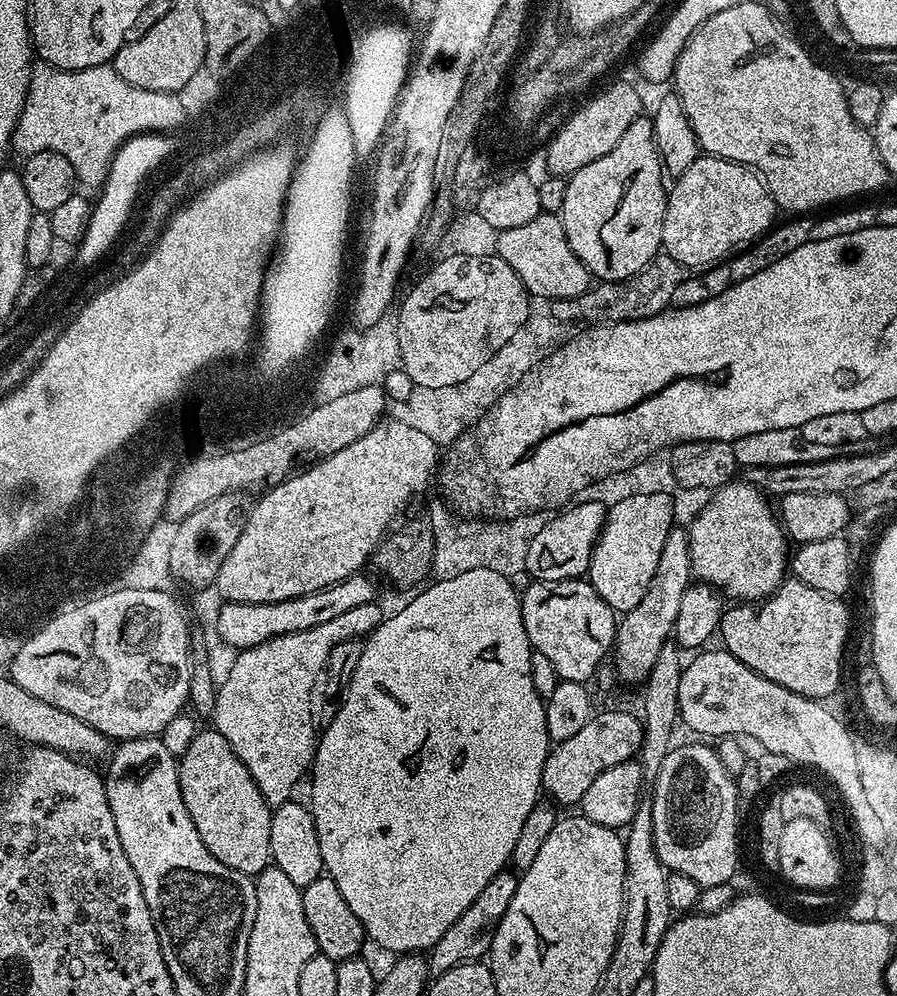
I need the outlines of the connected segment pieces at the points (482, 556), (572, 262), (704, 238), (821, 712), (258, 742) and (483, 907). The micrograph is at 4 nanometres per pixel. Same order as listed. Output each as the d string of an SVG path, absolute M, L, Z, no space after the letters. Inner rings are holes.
M426 512L427 520L436 520L436 570L433 577L436 580L454 578L458 574L466 574L466 570L478 570L479 568L493 567L495 556L500 556L504 548L512 552L512 560L515 567L520 570L526 569L526 554L530 554L530 542L532 535L532 524L528 520L515 518L489 518L485 524L460 524L460 520L452 520L448 512ZM480 530L484 530L484 542L478 536L472 536Z
M541 214L530 218L522 226L514 226L498 231L495 255L514 270L525 286L529 297L544 296L554 300L572 300L576 294L581 294L590 288L590 273L588 267L570 250L570 242L566 238L566 230L562 226L559 215Z
M701 154L690 166L690 170L675 177L673 184L676 185L673 188L671 185L668 192L668 205L662 222L662 252L674 258L674 262L684 265L685 269L701 270L721 263L741 246L764 236L777 223L776 201L772 199L767 184L751 167L724 160L721 156Z
M725 648L699 651L689 665L683 667L679 680L679 719L694 732L704 738L717 740L723 736L746 736L760 742L765 752L780 754L792 762L802 763L818 768L826 774L830 781L846 781L854 784L860 777L857 767L859 751L845 724L830 710L825 703L810 699L808 696L796 694L780 683L759 675L752 668Z
M373 602L366 606L354 606L354 610L346 610L346 614L333 618L323 626L282 634L253 648L237 651L236 661L228 668L228 677L219 681L214 713L215 731L230 742L234 754L244 763L246 770L250 770L258 790L262 790L262 798L266 798L270 806L289 803L293 799L292 791L296 783L309 775L318 743L318 727L312 721L312 691L316 688L316 679L319 681L325 671L331 648L343 640L367 637L378 627L386 615L385 609L380 609L378 605Z
M512 870L499 872L490 878L482 894L478 894L478 898L474 898L474 902L462 910L462 918L458 918L458 922L454 922L454 926L450 926L450 930L446 930L446 934L442 934L442 938L438 938L438 942L427 953L426 963L433 973L445 972L465 964L467 960L480 962L487 957L498 922L502 922L502 914L506 914L506 906L510 906L510 898L514 898L517 879L517 873Z

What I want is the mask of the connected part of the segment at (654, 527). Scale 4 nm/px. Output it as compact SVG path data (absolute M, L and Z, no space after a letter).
M666 493L635 495L608 508L608 517L604 519L604 528L592 551L586 579L613 612L629 612L642 602L642 594L646 594L646 586L650 586L650 578L654 578L662 546L666 546L666 534L674 527L672 516L674 500Z

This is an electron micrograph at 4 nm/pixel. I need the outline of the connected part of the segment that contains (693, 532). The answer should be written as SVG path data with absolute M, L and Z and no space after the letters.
M745 482L724 484L711 493L709 504L686 528L692 574L699 583L720 589L736 602L763 602L784 583L790 568L789 541L768 501L764 492Z

